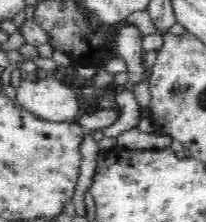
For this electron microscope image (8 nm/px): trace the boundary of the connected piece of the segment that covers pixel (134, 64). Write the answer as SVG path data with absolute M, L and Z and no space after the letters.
M126 22L120 27L116 41L119 57L126 62L129 81L133 84L142 79L142 69L144 69L141 51L142 37L143 35L136 25Z

